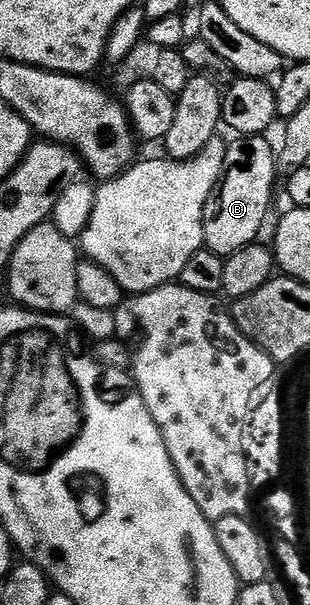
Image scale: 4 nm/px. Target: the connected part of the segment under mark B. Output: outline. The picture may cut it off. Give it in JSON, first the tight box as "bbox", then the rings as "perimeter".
{"bbox":[203,135,277,257],"perimeter":[[[266,135],[245,136],[232,139],[227,145],[227,157],[223,167],[223,177],[219,185],[209,198],[203,215],[203,242],[208,252],[215,252],[221,257],[232,256],[237,250],[256,243],[260,239],[259,231],[267,220],[267,211],[273,208],[273,195],[271,191],[275,188],[275,166],[277,167],[276,149],[271,149]]]}

